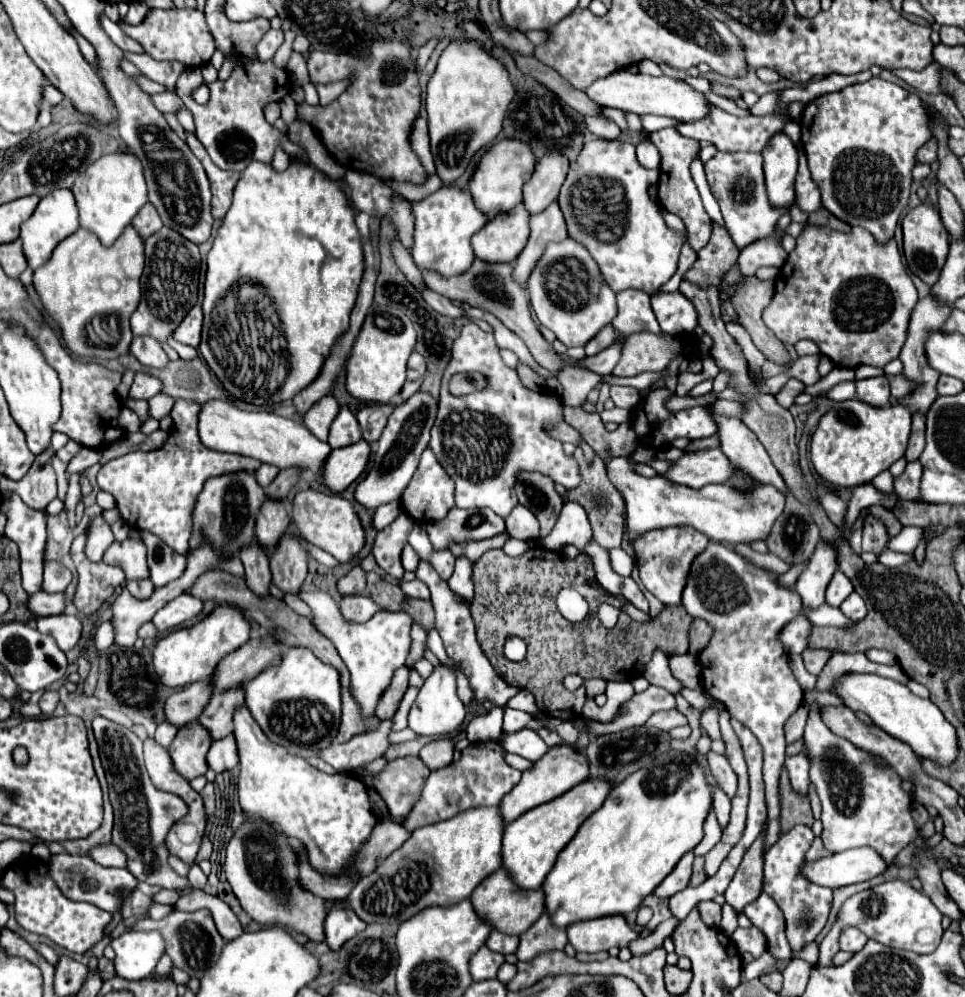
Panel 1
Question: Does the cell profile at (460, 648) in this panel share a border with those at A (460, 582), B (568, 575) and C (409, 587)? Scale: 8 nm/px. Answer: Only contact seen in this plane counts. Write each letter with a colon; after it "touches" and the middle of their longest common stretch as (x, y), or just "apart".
A: touches (455, 592)
B: touches (485, 654)
C: touches (426, 586)

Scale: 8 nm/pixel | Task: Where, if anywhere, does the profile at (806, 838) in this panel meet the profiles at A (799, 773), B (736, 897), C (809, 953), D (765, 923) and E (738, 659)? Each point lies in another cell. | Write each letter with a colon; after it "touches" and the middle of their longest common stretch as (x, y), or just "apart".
A: apart
B: touches (763, 871)
C: touches (803, 946)
D: touches (783, 917)
E: touches (773, 844)

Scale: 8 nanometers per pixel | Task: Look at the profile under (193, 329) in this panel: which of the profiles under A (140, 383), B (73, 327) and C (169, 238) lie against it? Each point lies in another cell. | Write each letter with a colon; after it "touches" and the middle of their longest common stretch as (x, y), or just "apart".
A: apart
B: apart
C: touches (183, 318)

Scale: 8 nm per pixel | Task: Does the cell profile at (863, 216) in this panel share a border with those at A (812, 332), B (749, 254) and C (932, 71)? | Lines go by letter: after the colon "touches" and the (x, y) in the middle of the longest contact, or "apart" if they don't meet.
A: touches (872, 234)
B: apart
C: touches (913, 89)

